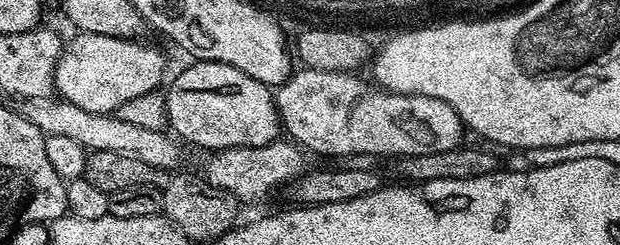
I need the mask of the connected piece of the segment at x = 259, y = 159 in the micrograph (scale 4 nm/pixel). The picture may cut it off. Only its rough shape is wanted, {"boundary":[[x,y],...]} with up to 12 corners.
{"boundary":[[289,139],[210,152],[203,176],[257,205],[306,172]]}

